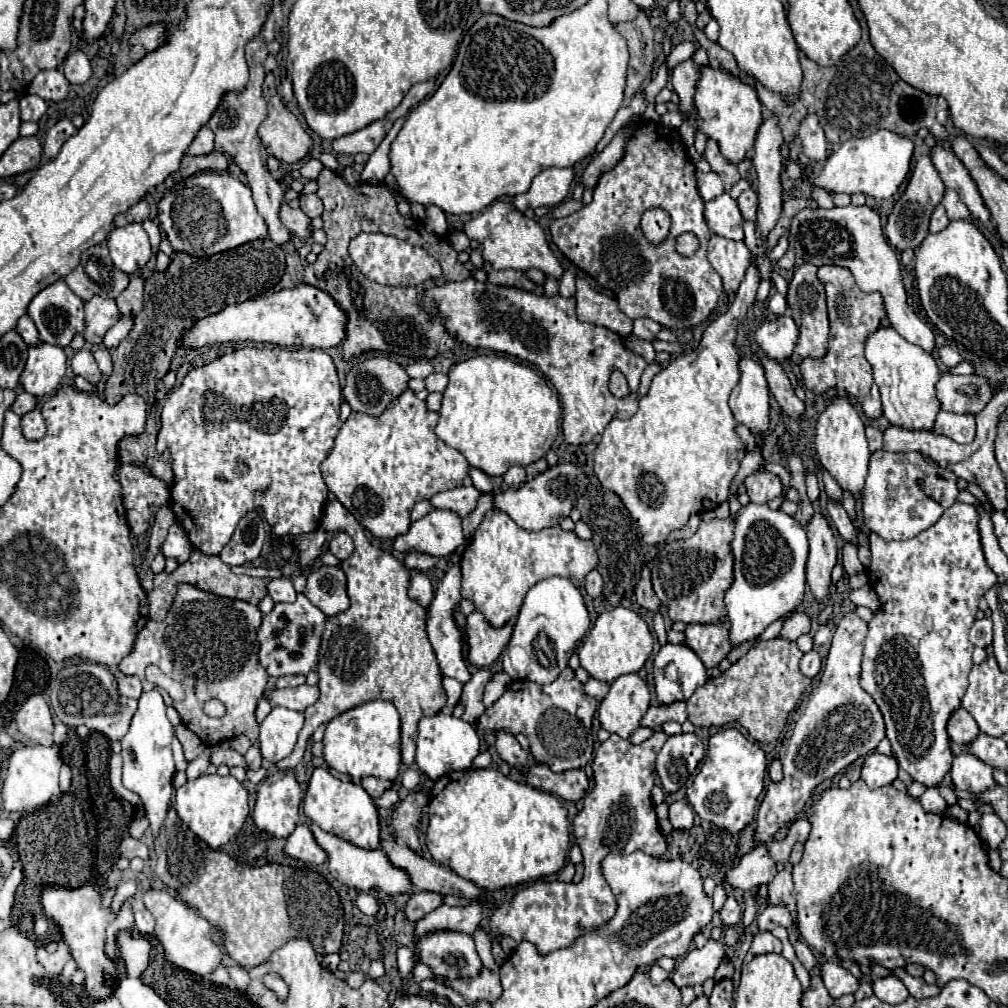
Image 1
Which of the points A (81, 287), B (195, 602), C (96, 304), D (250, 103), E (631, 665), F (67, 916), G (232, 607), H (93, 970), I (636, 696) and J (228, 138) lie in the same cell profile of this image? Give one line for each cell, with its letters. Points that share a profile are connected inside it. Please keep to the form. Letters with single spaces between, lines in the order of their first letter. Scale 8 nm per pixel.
A
B G
C
D J
E
F H
I

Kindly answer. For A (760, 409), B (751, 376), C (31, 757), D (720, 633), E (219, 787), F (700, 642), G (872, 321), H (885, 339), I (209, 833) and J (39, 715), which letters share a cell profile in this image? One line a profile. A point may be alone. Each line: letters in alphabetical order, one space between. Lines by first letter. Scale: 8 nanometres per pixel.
A B
C
D F
E I
G
H
J

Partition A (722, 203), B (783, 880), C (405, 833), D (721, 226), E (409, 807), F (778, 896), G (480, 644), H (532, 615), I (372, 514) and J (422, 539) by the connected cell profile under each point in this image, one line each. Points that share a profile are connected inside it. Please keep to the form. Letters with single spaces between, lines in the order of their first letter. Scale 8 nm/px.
A D
B F
C E
G
H
I
J

